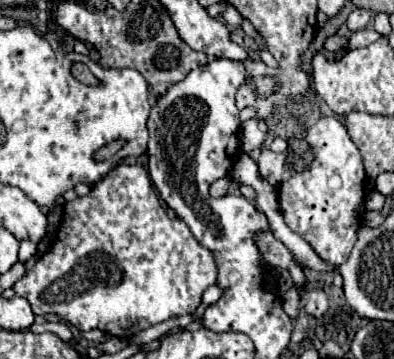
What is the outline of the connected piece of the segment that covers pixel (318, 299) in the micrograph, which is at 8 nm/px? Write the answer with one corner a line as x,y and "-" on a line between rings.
311,290
309,298
305,300
305,312
321,318
327,312
327,294
323,290

